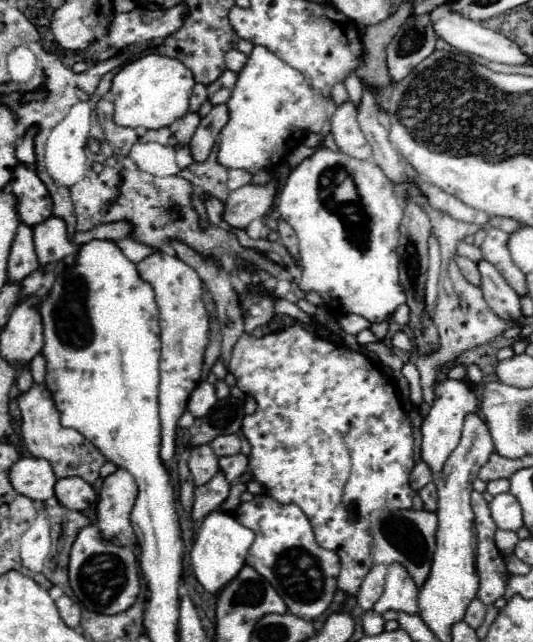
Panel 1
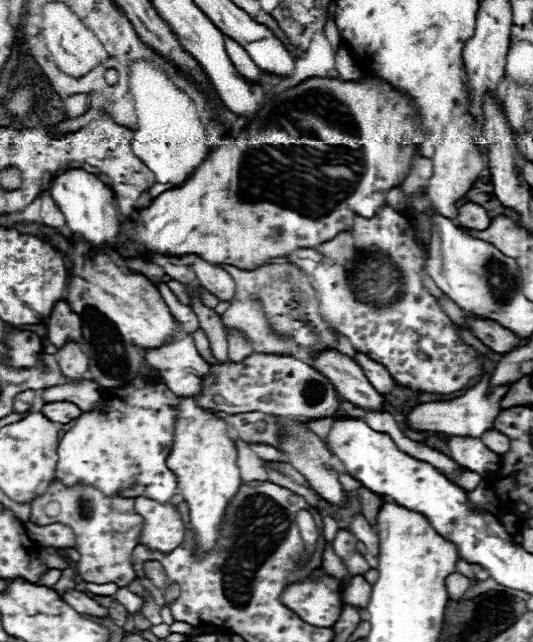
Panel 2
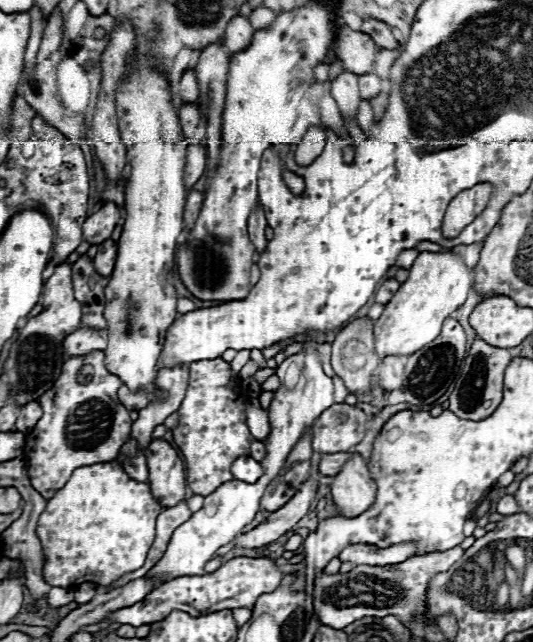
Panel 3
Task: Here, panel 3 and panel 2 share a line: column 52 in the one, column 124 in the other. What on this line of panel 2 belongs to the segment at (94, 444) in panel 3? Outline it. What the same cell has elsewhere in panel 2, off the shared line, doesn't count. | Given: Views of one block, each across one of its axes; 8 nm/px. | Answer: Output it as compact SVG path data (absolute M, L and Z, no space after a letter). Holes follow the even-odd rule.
M136 376L128 386L110 388L110 406L108 396L102 398L96 408L82 412L74 428L70 428L58 442L58 464L56 478L72 486L76 482L88 482L100 488L106 496L122 494L126 498L144 496L158 502L168 502L176 490L176 476L166 466L166 458L174 442L174 416L178 414L178 398L168 390L164 382L148 384L142 376Z

